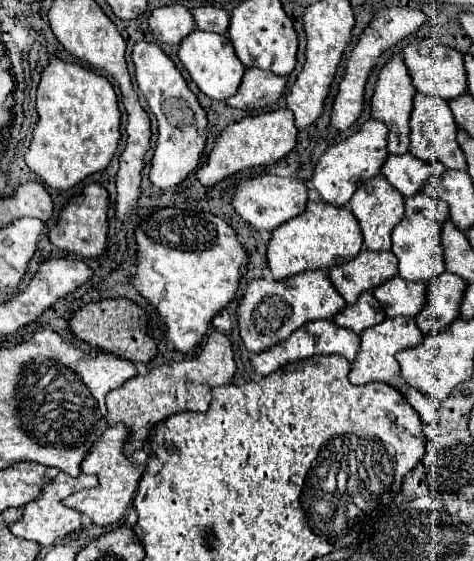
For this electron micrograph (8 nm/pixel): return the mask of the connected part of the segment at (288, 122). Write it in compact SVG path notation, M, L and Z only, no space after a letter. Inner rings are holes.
M289 108L243 118L235 124L229 124L223 130L223 134L217 138L213 152L207 158L207 164L197 170L197 178L203 186L215 186L217 182L233 176L235 172L247 170L251 166L269 166L285 158L295 146L297 146L297 128L293 112L289 112Z

